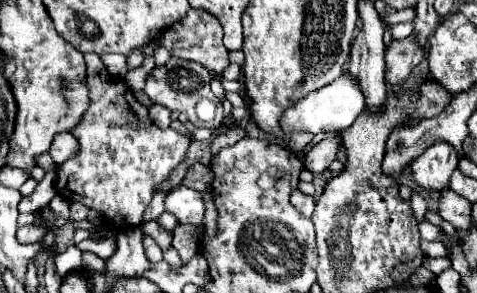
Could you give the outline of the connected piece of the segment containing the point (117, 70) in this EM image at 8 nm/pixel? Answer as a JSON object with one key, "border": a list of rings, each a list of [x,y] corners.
{"border":[[[102,54],[100,60],[112,76],[116,76],[116,78],[126,76],[126,72],[128,72],[126,70],[126,56],[122,56],[122,54]]]}

